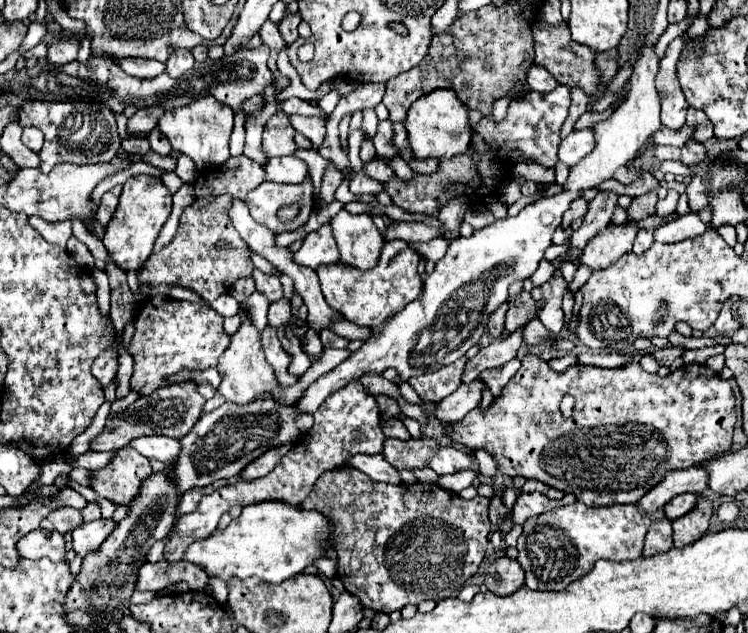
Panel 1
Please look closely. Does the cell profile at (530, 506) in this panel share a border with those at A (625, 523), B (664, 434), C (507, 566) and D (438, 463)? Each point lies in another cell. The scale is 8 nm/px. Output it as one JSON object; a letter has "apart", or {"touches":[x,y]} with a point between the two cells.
{"A":{"touches":[548,510]},"B":{"touches":[573,494]},"C":"apart","D":"apart"}

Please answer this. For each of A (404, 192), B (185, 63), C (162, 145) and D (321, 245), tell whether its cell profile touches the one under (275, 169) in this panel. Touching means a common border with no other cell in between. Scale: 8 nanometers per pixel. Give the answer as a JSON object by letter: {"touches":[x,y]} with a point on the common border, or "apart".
{"A":"apart","B":"apart","C":"apart","D":"apart"}

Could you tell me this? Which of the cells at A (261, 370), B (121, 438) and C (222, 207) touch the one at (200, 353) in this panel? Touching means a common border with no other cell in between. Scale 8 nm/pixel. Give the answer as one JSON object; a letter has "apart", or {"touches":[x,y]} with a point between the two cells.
{"A":{"touches":[223,351]},"B":{"touches":[153,391]},"C":{"touches":[158,295]}}

